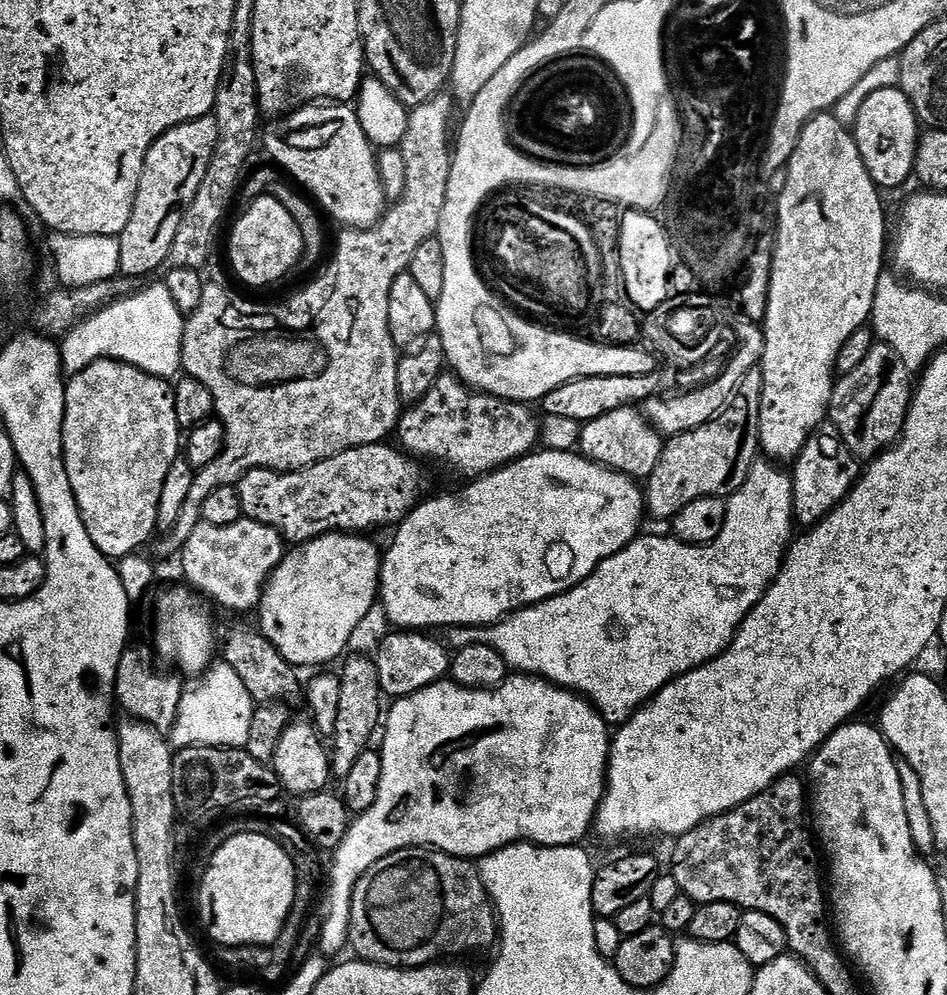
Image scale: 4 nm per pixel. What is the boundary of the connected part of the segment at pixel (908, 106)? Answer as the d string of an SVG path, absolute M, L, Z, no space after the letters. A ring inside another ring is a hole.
M899 86L874 90L874 94L866 98L865 105L858 112L854 135L858 150L862 154L862 162L866 162L866 170L870 170L870 178L877 188L900 188L908 179L913 179L922 125L914 106Z

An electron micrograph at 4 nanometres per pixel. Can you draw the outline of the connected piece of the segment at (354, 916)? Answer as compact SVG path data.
M407 848L398 850L370 866L366 874L358 882L352 899L350 910L350 930L348 942L353 952L359 959L368 961L369 964L384 964L387 968L425 968L427 964L443 961L445 958L460 958L463 952L484 952L488 947L497 943L500 934L500 922L496 915L496 908L488 896L486 886L480 877L480 869L471 859L462 856L452 856L449 852L437 852L435 848Z

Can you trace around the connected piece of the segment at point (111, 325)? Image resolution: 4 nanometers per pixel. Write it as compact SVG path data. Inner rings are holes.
M156 282L149 288L148 285L141 287L140 291L125 296L123 300L107 304L87 320L81 320L63 337L60 358L65 369L73 373L86 370L86 366L96 360L117 360L151 376L171 381L182 368L180 355L185 319L178 306L174 306L168 287L163 282Z

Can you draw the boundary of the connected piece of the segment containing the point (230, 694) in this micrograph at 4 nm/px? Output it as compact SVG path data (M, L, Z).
M223 662L213 663L212 667L187 689L178 710L178 722L170 733L173 749L214 746L215 748L243 748L246 738L250 738L250 718L254 702L242 686L242 678L230 670Z

